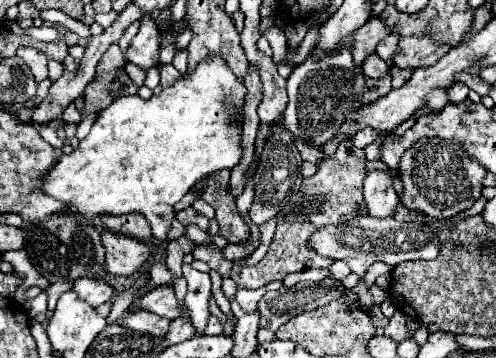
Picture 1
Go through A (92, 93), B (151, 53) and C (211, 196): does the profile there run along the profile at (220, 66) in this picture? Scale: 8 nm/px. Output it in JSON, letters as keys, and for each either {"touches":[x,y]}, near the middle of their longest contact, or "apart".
{"A":{"touches":[114,99]},"B":"apart","C":{"touches":[217,171]}}

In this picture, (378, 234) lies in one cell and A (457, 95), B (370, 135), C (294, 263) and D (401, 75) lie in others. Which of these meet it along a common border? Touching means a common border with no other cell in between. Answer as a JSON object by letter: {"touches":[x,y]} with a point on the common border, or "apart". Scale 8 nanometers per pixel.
{"A":"apart","B":"apart","C":{"touches":[318,230]},"D":"apart"}

